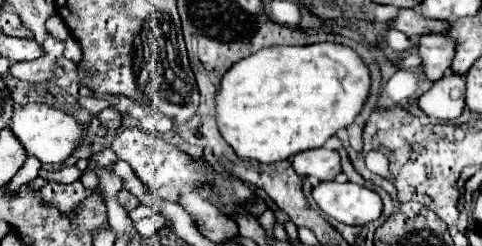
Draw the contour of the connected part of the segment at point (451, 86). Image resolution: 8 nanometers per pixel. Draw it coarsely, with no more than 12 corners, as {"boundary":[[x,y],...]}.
{"boundary":[[444,75],[418,97],[428,117],[454,121],[464,109],[466,81]]}

